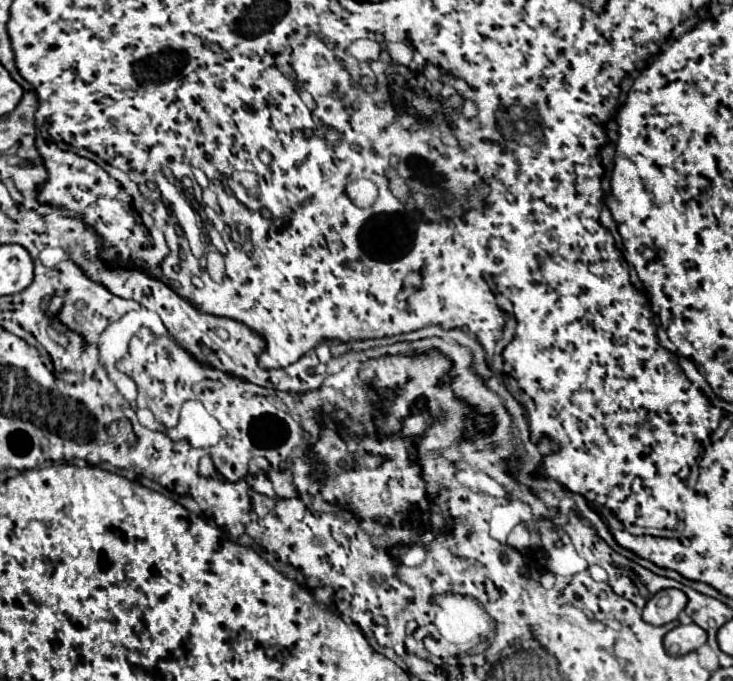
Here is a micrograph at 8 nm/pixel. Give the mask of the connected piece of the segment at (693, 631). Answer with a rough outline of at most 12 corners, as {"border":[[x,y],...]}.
{"border":[[696,623],[678,625],[664,637],[664,649],[686,655],[706,643]]}

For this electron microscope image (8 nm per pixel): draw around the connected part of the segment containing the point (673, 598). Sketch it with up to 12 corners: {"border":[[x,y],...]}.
{"border":[[678,589],[658,591],[642,611],[650,625],[678,619],[688,597]]}

